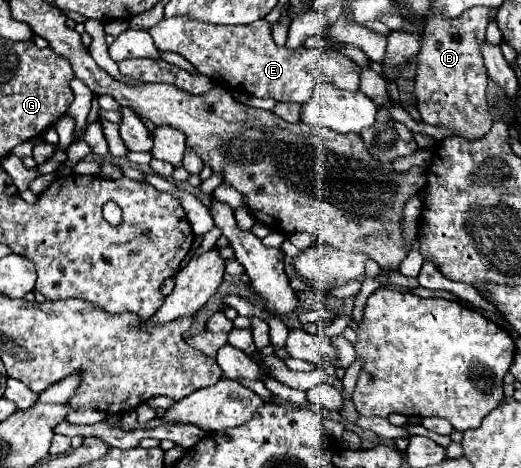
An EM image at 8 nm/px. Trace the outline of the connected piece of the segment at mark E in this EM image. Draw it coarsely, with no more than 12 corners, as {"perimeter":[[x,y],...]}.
{"perimeter":[[169,17],[149,35],[215,83],[305,103],[331,81],[359,89],[339,51],[277,47],[247,25]]}

